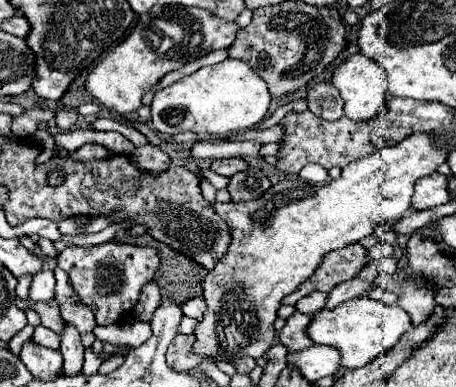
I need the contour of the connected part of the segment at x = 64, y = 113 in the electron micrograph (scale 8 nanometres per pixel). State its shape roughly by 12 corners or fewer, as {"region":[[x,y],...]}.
{"region":[[59,110],[59,130],[73,130],[77,124],[75,110]]}

